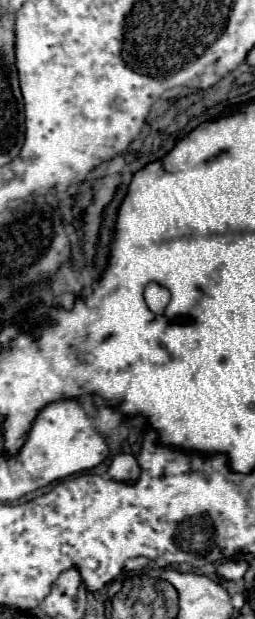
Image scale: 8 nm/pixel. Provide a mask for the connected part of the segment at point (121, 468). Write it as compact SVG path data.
M121 453L113 459L111 467L109 467L109 475L115 481L125 481L125 483L133 483L139 477L139 465L137 459L131 453Z

